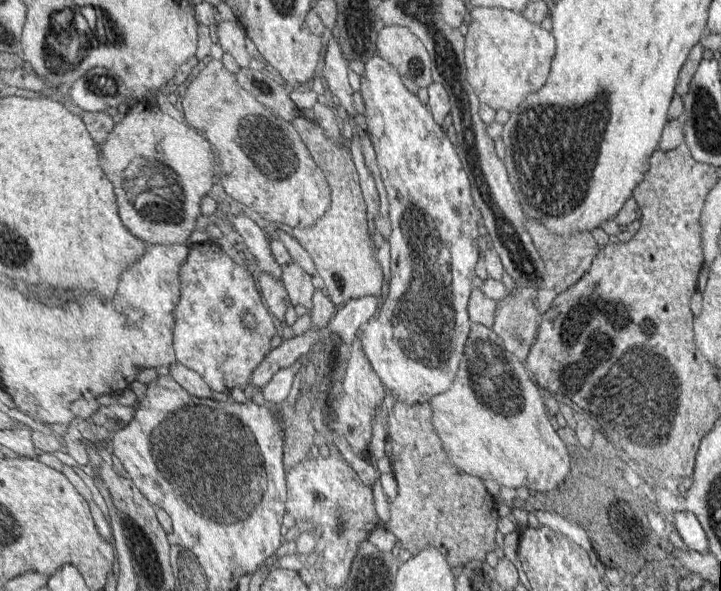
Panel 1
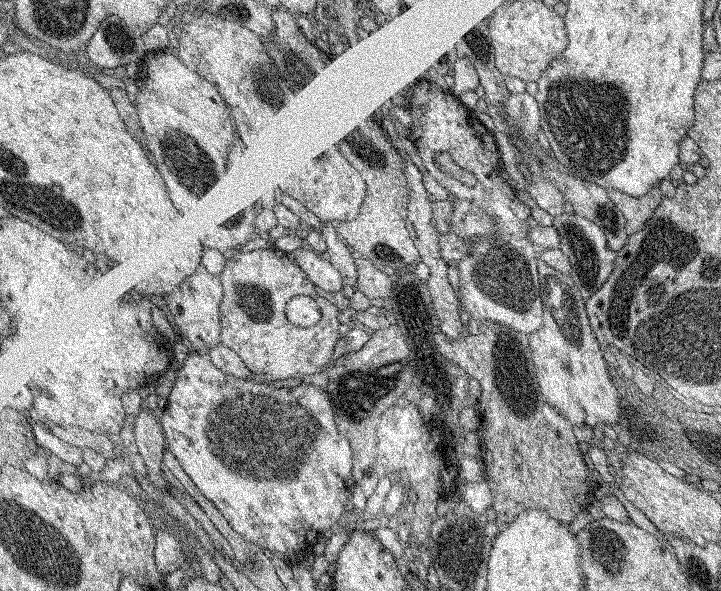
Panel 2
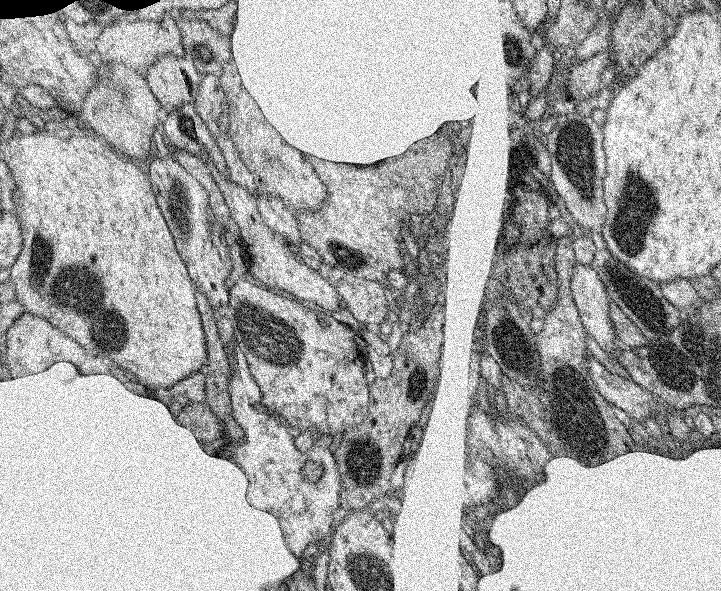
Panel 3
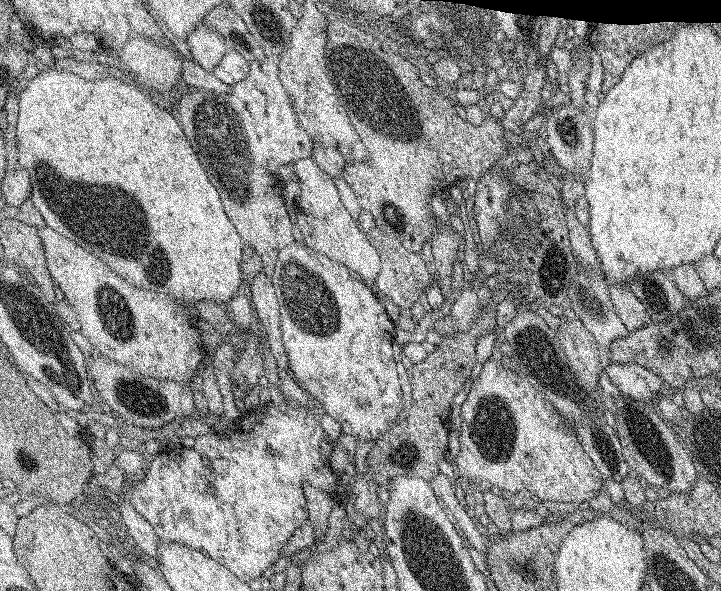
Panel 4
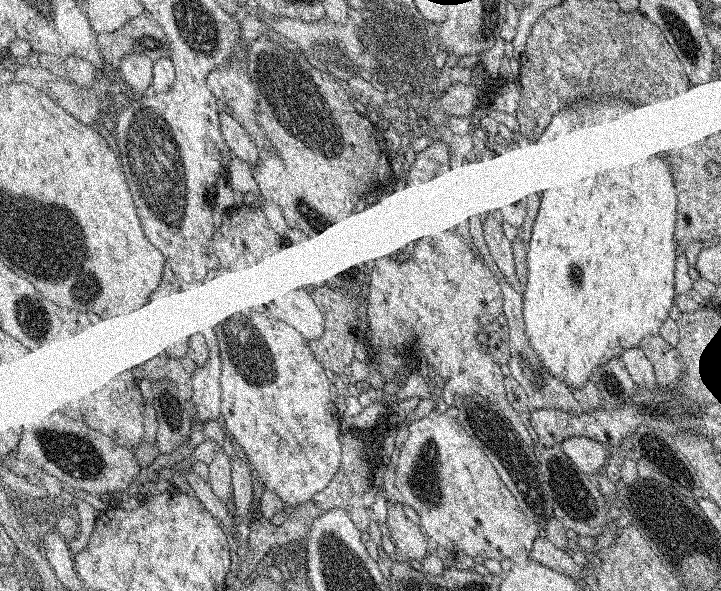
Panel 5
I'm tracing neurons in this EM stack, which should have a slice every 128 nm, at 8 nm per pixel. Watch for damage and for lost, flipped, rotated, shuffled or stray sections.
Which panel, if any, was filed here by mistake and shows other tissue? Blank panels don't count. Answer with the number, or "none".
none

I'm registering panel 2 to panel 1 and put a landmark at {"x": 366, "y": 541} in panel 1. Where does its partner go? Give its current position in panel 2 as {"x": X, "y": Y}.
{"x": 441, "y": 517}

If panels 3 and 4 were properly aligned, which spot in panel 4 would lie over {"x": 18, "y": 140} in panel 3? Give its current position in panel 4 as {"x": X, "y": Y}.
{"x": 31, "y": 72}

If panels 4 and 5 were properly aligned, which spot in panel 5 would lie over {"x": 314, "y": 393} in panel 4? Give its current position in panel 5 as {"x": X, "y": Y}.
{"x": 243, "y": 445}

